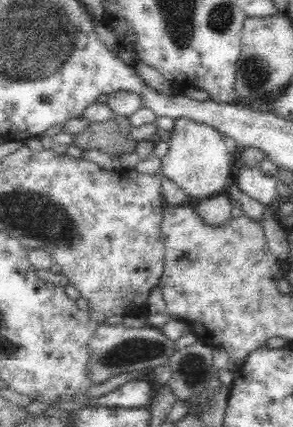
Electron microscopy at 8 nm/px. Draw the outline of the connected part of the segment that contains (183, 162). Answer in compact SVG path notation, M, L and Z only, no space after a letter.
M177 117L170 132L168 153L161 157L165 177L172 179L184 191L188 203L223 193L233 161L224 144L224 135L211 125L185 117Z

